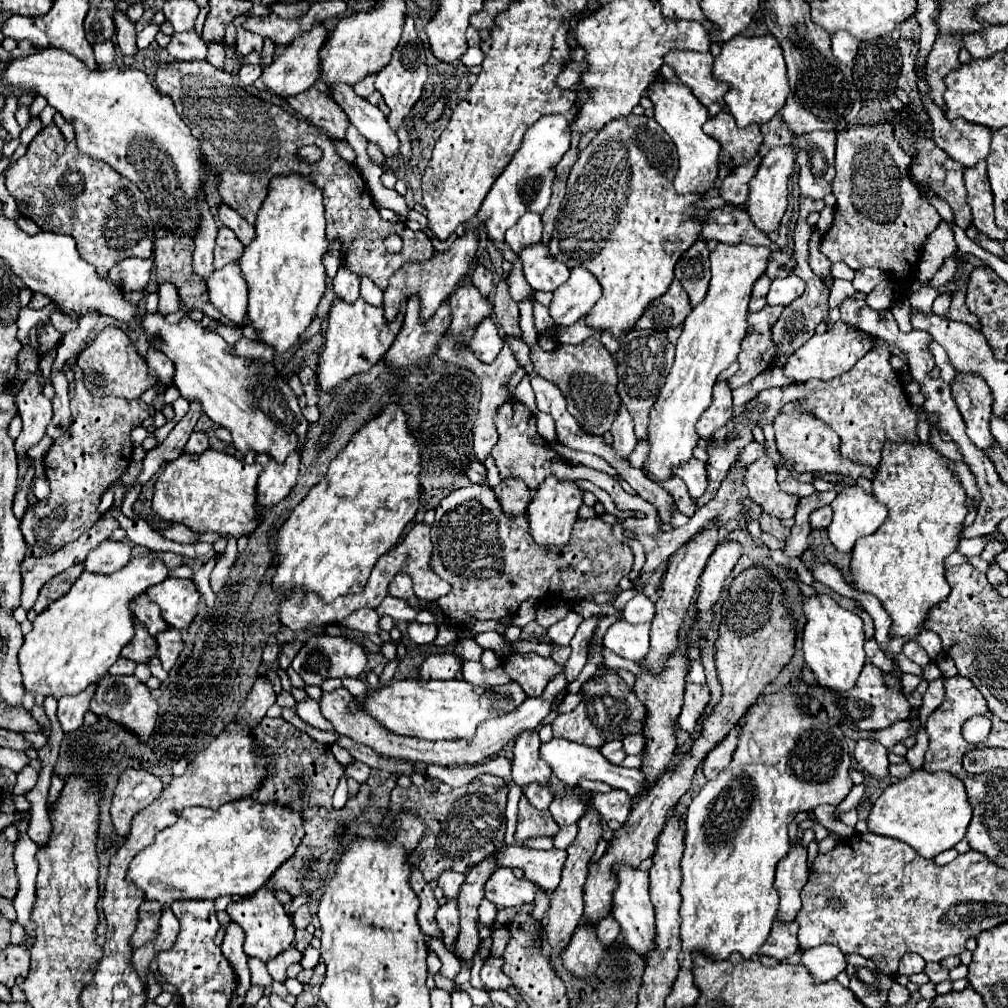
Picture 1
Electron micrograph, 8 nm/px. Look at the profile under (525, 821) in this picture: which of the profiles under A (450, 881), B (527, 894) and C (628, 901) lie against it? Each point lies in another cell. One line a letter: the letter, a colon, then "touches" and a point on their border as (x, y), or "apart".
A: apart
B: apart
C: apart

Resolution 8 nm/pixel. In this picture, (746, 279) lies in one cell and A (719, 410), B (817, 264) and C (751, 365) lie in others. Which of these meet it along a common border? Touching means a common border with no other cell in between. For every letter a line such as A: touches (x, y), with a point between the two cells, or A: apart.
A: touches (703, 412)
B: apart
C: touches (744, 337)

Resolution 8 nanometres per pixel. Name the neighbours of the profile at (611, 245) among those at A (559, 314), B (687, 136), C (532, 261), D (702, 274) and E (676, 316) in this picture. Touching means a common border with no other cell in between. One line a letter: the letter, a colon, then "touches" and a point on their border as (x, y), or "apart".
A: touches (596, 280)
B: touches (677, 161)
C: touches (556, 257)
D: touches (680, 257)
E: touches (650, 301)

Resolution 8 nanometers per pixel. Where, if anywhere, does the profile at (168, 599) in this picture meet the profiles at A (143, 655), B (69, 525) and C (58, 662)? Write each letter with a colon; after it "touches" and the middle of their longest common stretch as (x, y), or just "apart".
A: apart
B: apart
C: touches (156, 584)

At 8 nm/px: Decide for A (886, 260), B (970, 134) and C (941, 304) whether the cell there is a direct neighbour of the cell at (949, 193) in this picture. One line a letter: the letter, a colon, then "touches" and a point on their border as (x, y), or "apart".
A: touches (909, 172)
B: touches (947, 154)
C: apart

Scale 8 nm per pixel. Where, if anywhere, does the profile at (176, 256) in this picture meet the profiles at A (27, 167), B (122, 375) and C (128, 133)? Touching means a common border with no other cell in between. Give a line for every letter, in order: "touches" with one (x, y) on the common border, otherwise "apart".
A: touches (153, 241)
B: apart
C: touches (175, 232)

